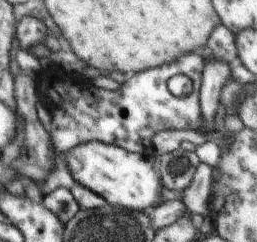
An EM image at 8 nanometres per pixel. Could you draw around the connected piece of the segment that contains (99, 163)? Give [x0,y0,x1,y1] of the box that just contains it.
[62,140,163,213]

